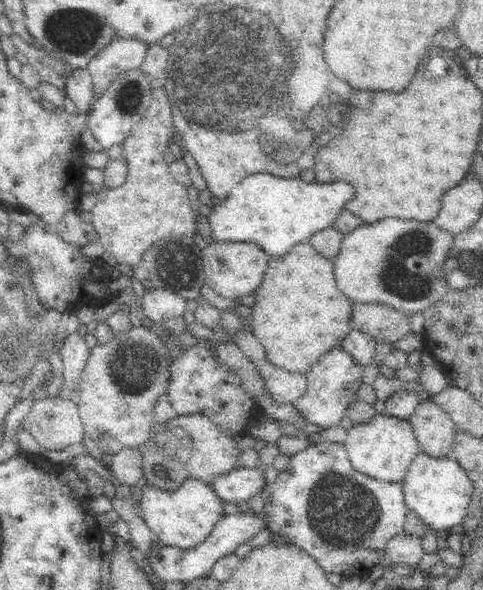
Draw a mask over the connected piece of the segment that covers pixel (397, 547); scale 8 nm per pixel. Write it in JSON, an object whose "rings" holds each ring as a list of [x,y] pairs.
{"rings":[[[403,530],[398,532],[387,543],[384,559],[381,561],[383,566],[406,563],[415,566],[423,555],[422,538],[413,533]]]}

